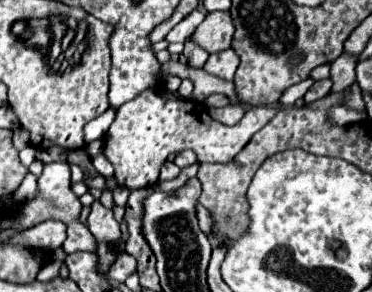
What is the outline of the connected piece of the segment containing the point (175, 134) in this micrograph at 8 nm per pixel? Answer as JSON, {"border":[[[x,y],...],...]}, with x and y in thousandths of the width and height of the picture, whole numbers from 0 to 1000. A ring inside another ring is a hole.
{"border":[[[403,298],[317,373],[306,421],[285,455],[280,531],[306,565],[306,606],[317,634],[344,647],[409,640],[425,620],[430,572],[452,545],[452,531],[478,531],[500,510],[516,510],[538,558],[608,558],[656,510],[672,469],[699,449],[737,401],[737,387],[742,366],[672,366],[645,421],[634,421],[629,435],[608,435],[575,414],[559,394],[559,373],[538,366],[532,353],[489,339],[462,346],[441,332],[430,298]],[[366,497],[387,497],[376,524],[371,510],[360,510]]]}

